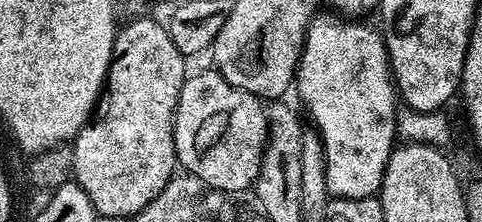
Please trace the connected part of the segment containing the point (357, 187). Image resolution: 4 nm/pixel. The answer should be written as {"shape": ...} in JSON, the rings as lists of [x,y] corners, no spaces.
{"shape":[[[322,17],[313,20],[308,28],[308,38],[304,40],[304,51],[300,56],[300,67],[296,70],[294,89],[295,92],[300,92],[305,107],[312,112],[312,117],[320,128],[329,194],[345,201],[361,201],[364,197],[376,197],[379,194],[388,160],[397,144],[398,90],[388,63],[384,38],[377,30],[375,33],[374,30],[356,25],[360,23],[353,23],[348,19]]]}

